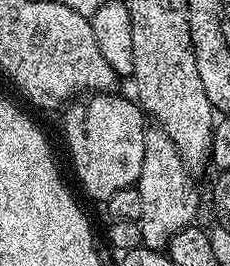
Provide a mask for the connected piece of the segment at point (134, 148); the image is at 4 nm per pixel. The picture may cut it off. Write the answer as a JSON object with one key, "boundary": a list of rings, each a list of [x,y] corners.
{"boundary":[[[93,93],[85,106],[80,103],[83,101],[76,100],[68,111],[63,111],[64,138],[68,141],[68,154],[72,157],[76,178],[90,197],[100,200],[122,192],[122,188],[135,186],[142,172],[146,115],[131,97],[123,98],[116,93]]]}

